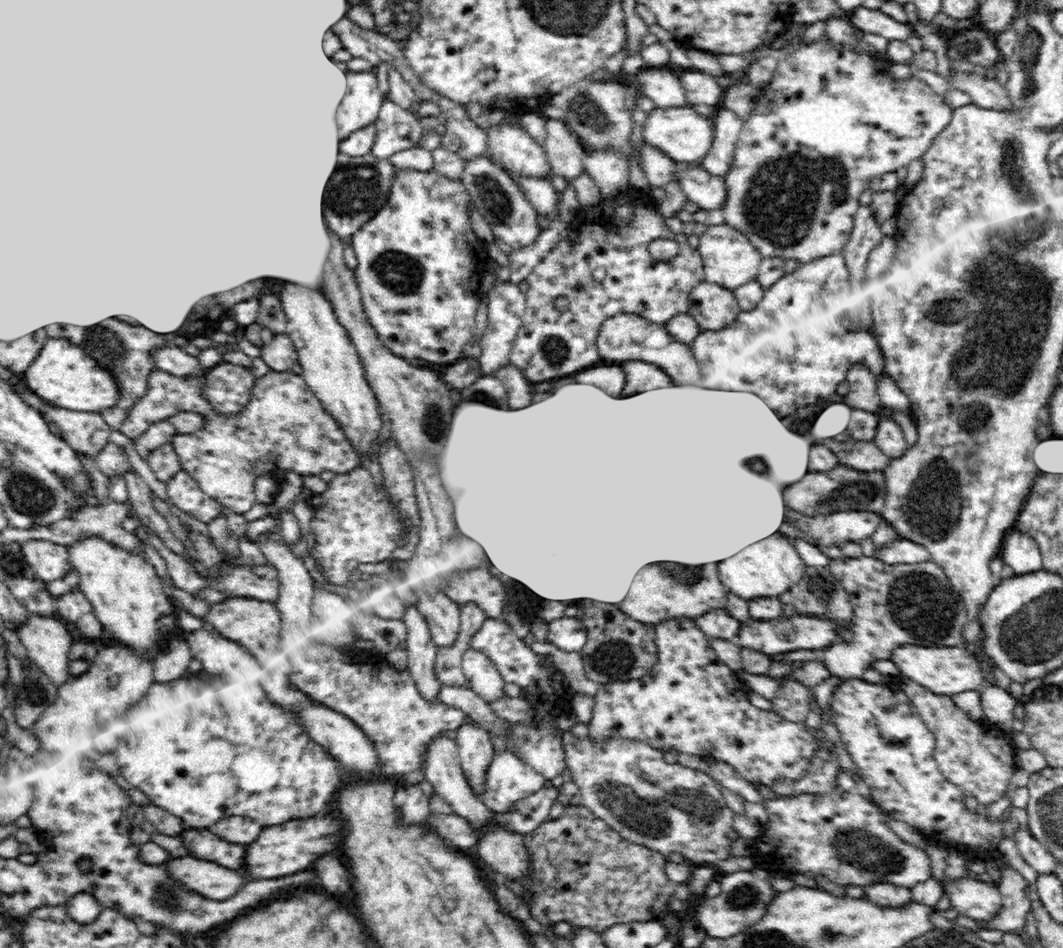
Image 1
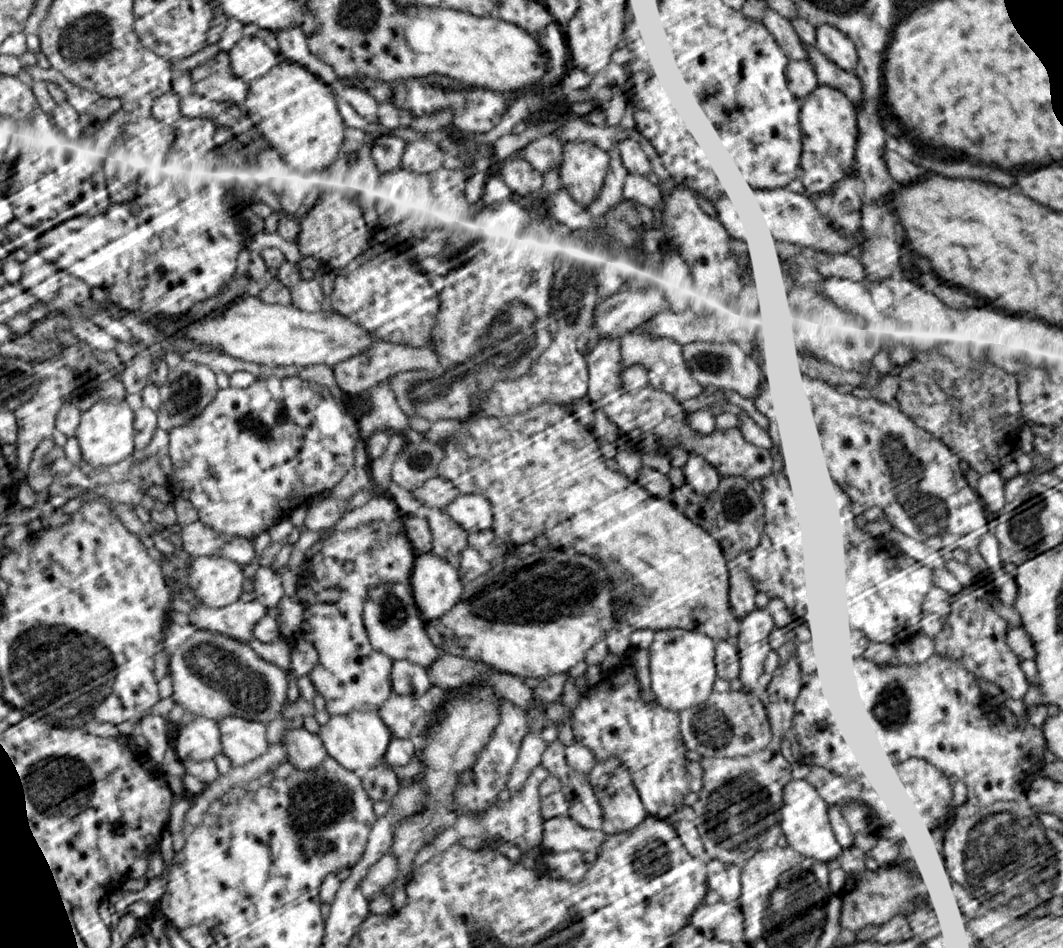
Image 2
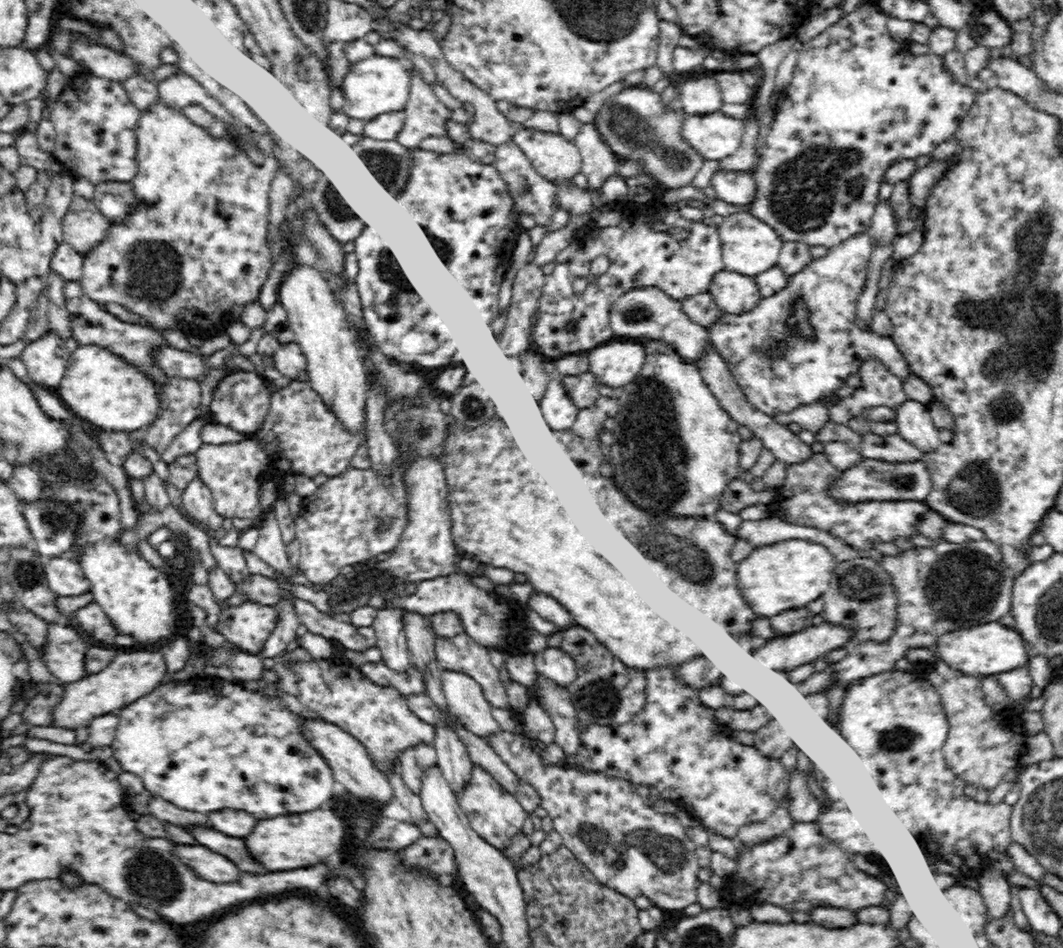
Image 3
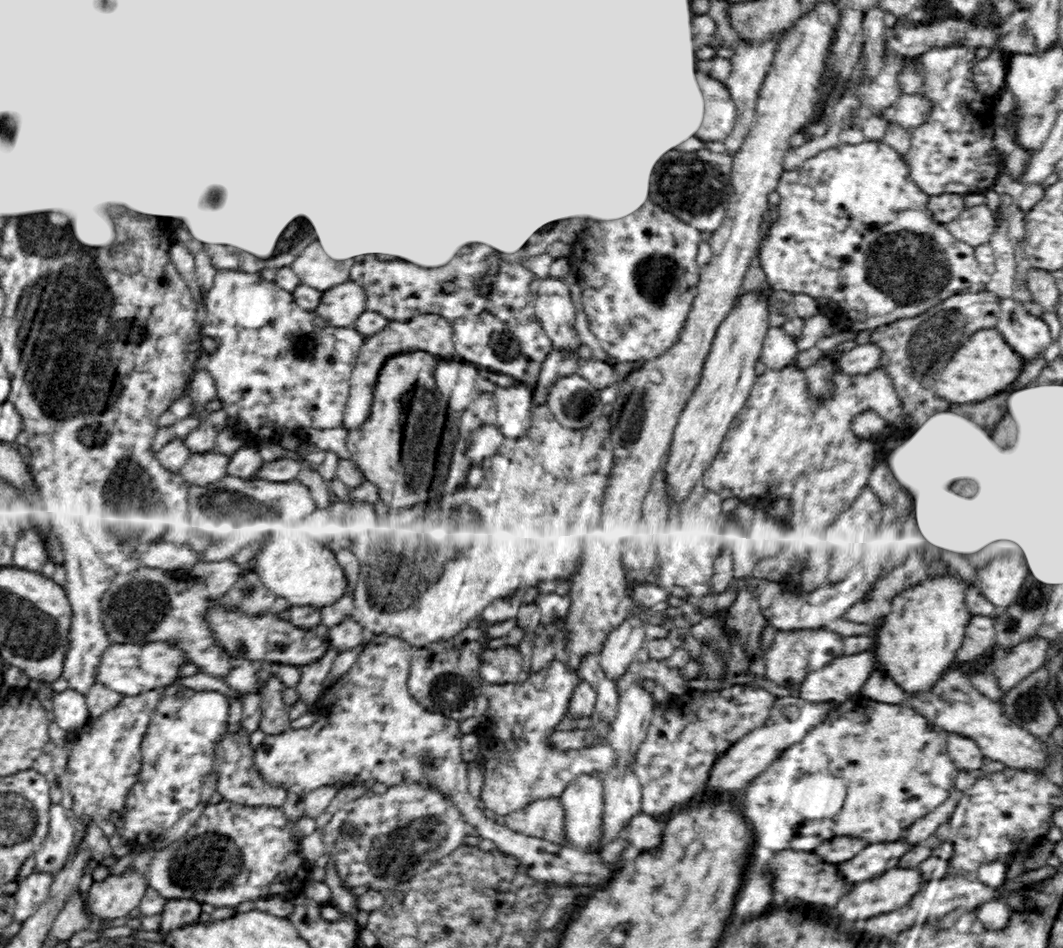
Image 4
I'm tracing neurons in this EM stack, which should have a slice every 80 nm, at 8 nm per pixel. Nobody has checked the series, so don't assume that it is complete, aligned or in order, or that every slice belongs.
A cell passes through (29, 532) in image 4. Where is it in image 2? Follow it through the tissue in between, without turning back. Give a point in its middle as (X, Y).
(721, 920)

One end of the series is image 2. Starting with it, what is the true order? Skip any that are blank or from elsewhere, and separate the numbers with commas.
2, 3, 1, 4

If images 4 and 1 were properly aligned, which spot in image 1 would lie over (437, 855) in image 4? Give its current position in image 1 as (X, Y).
(606, 823)

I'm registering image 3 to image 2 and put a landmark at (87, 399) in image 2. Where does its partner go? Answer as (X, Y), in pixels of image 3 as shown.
(339, 72)

